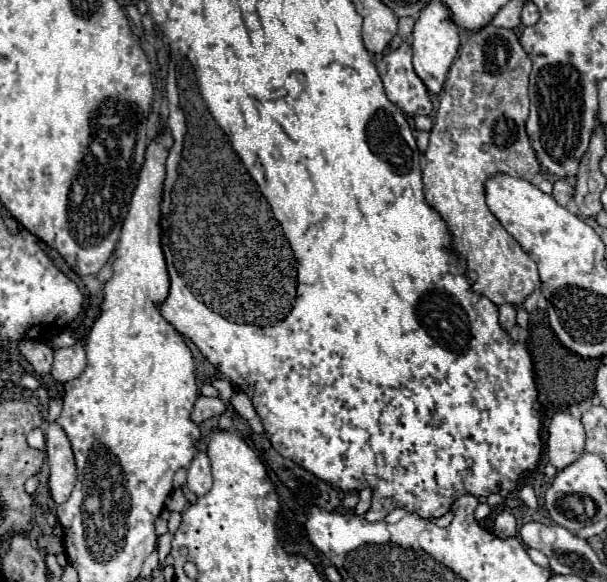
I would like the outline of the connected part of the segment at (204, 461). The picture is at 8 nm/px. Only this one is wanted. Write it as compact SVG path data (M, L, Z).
M204 451L196 453L188 467L188 485L192 493L196 495L206 495L212 487L212 475L210 475L210 459Z

